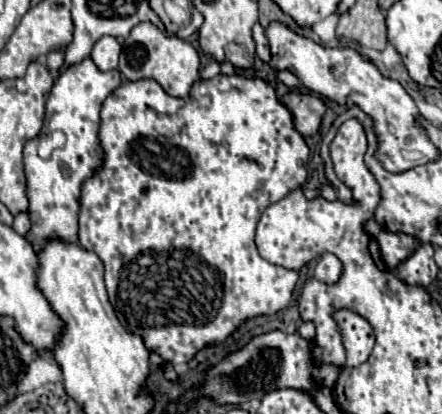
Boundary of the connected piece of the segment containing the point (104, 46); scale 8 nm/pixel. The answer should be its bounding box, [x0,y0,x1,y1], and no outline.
[91,35,121,71]

